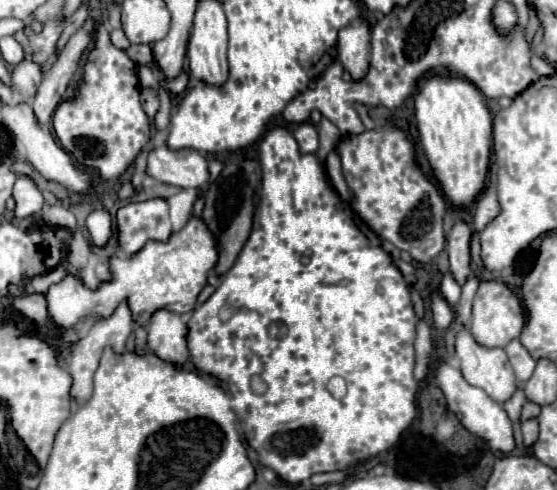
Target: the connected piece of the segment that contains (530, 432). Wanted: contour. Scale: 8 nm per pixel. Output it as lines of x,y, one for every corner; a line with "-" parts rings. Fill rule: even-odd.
535,418
525,420
521,424
521,430
523,430
523,440
525,440
527,446
531,446
537,440
537,436
539,436
539,426
537,426
537,420

